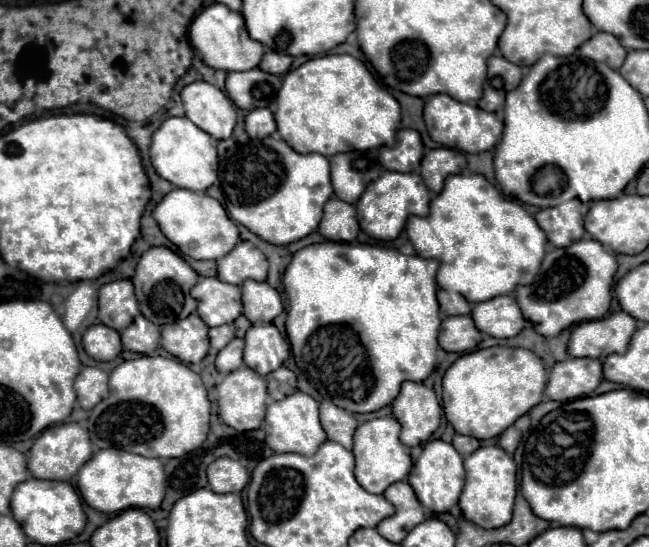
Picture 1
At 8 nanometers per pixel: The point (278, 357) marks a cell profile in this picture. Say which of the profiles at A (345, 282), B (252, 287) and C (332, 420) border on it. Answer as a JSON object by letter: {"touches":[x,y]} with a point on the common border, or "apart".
{"A":{"touches":[289,343]},"B":{"touches":[260,323]},"C":"apart"}

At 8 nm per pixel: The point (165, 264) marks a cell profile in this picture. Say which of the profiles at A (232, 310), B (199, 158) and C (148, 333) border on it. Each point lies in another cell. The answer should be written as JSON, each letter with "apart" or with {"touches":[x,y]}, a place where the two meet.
{"A":{"touches":[193,296]},"B":"apart","C":{"touches":[150,320]}}

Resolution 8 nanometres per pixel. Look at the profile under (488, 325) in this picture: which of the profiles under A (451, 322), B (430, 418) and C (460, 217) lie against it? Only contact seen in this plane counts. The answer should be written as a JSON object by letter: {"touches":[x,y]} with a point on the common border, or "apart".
{"A":{"touches":[475,324]},"B":"apart","C":{"touches":[493,298]}}

